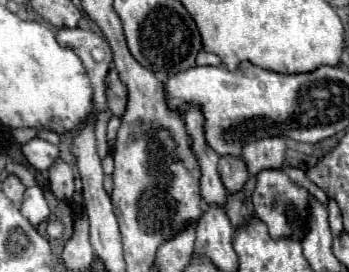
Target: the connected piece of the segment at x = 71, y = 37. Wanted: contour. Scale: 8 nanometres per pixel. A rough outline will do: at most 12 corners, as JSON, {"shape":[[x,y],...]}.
{"shape":[[58,29],[58,43],[84,63],[94,87],[98,155],[108,155],[110,119],[102,83],[112,61],[108,41],[94,31]]}

